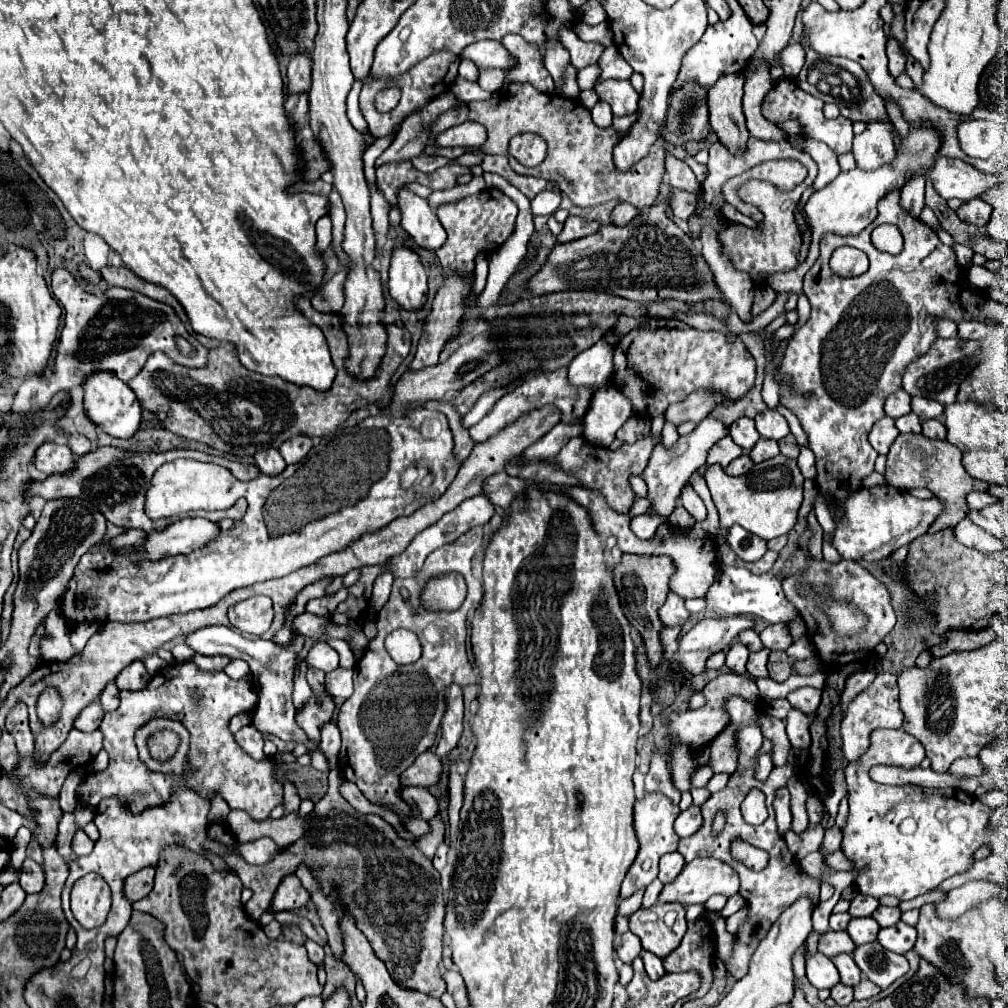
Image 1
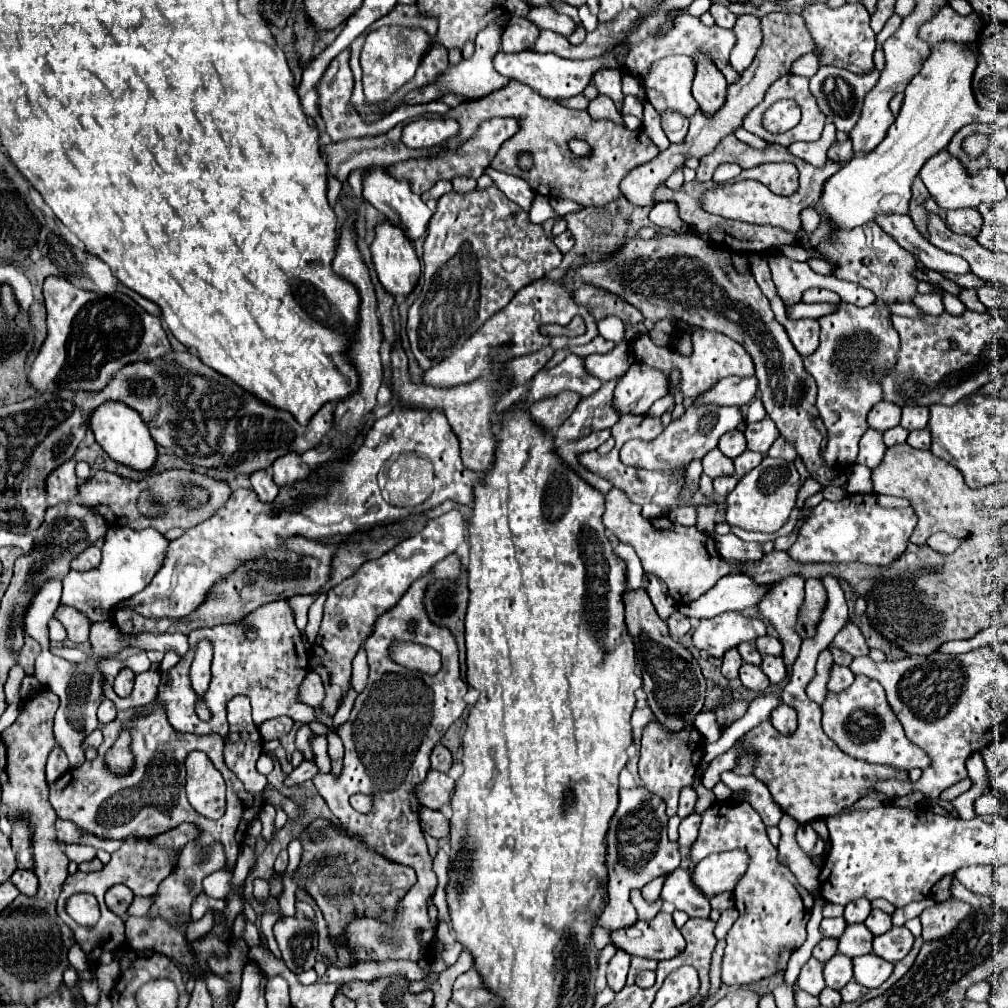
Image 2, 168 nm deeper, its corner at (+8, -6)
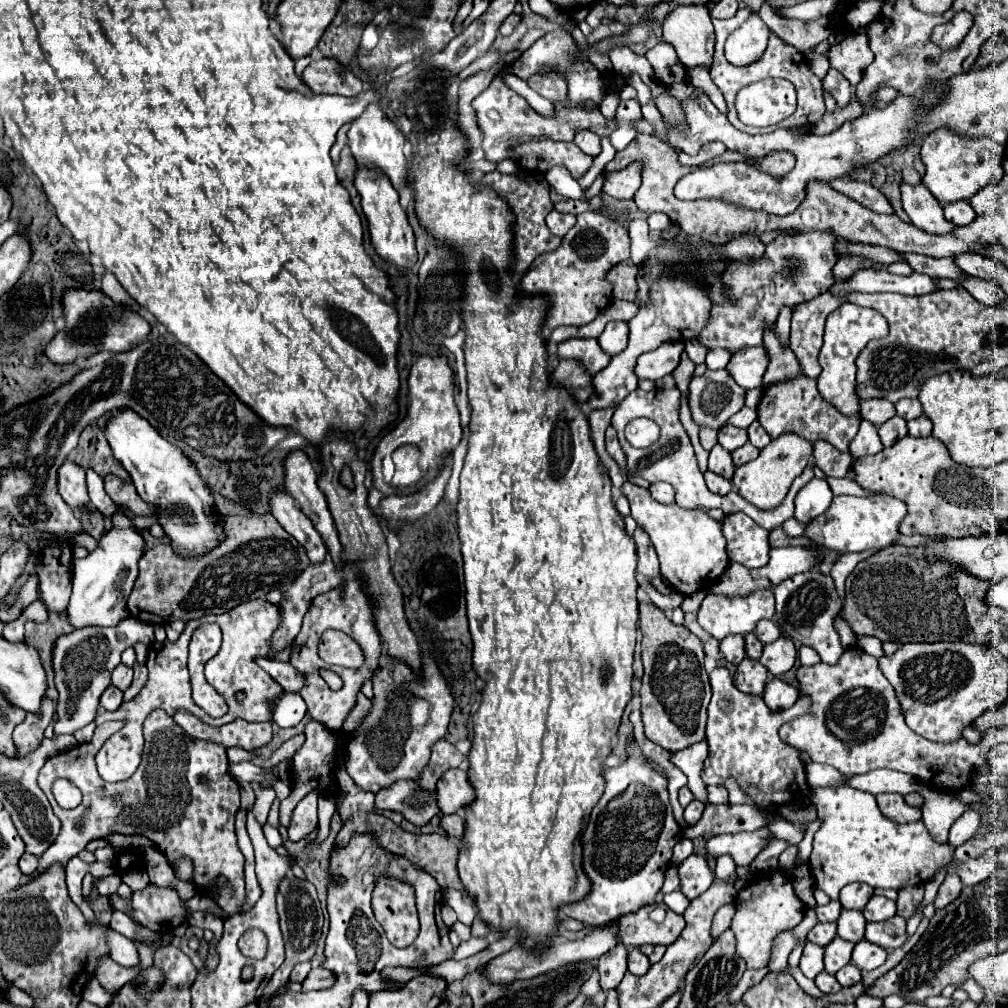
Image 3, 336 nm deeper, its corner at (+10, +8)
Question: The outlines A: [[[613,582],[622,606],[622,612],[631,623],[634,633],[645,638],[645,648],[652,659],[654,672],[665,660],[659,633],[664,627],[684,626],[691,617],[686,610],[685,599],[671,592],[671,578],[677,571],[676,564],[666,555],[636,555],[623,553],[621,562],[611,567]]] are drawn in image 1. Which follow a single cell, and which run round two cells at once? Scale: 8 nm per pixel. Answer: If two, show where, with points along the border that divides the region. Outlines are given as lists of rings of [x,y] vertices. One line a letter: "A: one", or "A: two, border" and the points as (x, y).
A: two, border (671, 592), (657, 611), (658, 619), (665, 626)

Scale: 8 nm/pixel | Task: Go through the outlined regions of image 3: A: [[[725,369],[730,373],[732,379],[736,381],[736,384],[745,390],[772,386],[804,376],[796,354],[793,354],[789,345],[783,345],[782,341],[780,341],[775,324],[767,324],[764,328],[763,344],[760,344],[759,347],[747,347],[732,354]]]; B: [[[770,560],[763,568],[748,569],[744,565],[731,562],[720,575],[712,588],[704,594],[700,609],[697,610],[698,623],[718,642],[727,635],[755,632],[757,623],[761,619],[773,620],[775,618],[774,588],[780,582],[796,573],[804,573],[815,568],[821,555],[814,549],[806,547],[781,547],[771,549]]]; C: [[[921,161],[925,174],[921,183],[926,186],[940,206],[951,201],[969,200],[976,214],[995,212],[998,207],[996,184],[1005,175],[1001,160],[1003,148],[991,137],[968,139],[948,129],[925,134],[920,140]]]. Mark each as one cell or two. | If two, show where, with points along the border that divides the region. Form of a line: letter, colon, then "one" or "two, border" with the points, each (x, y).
A: two, border (763, 344), (768, 361), (761, 380), (762, 386)
B: two, border (773, 589), (756, 589), (747, 595), (732, 597), (706, 593)
C: two, border (996, 183), (990, 182), (986, 184), (968, 199)

